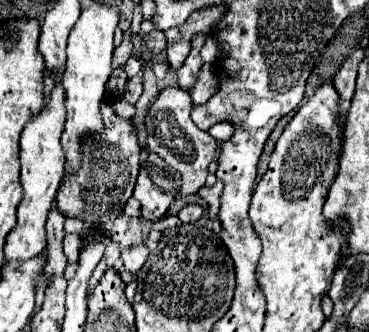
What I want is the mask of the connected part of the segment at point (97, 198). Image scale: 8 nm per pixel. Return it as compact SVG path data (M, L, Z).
M111 98L101 102L101 114L105 120L105 132L91 134L83 146L83 166L77 174L67 176L57 192L57 208L65 216L79 216L87 224L111 224L123 210L125 202L133 194L133 186L139 174L139 140L133 134L131 120L119 118L111 110Z

